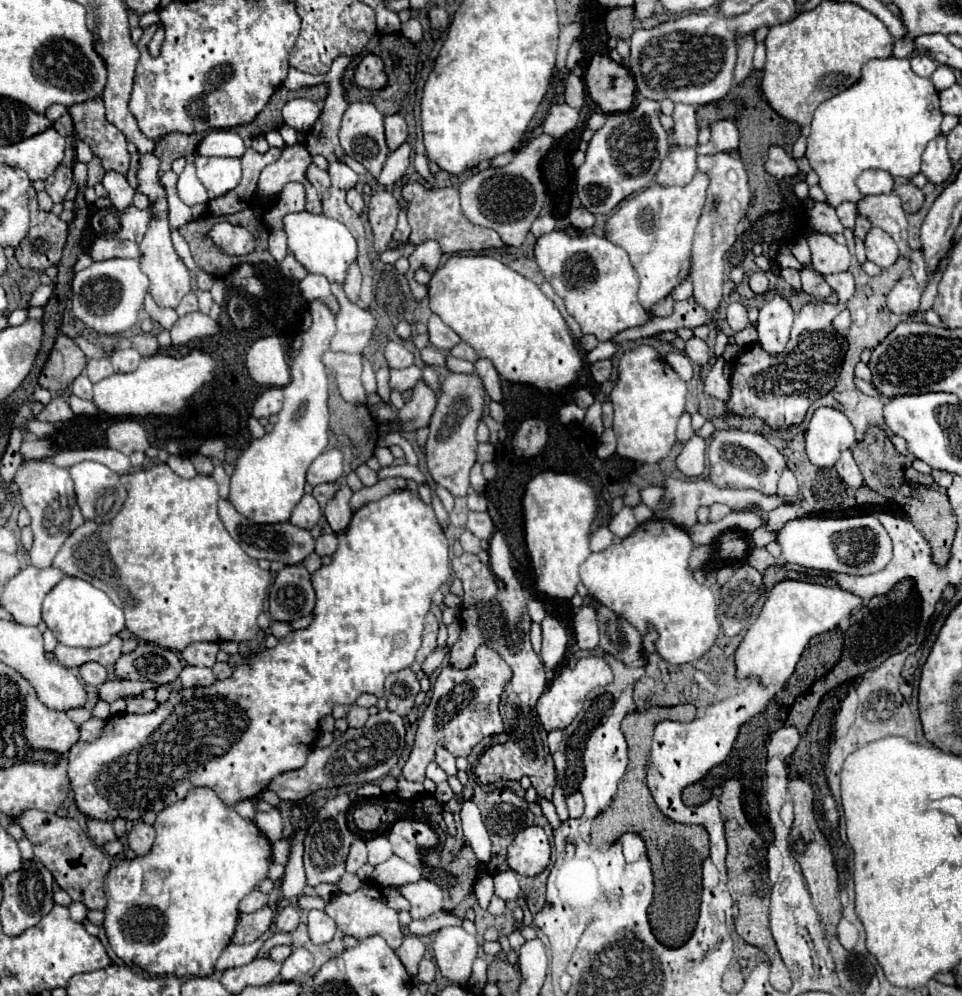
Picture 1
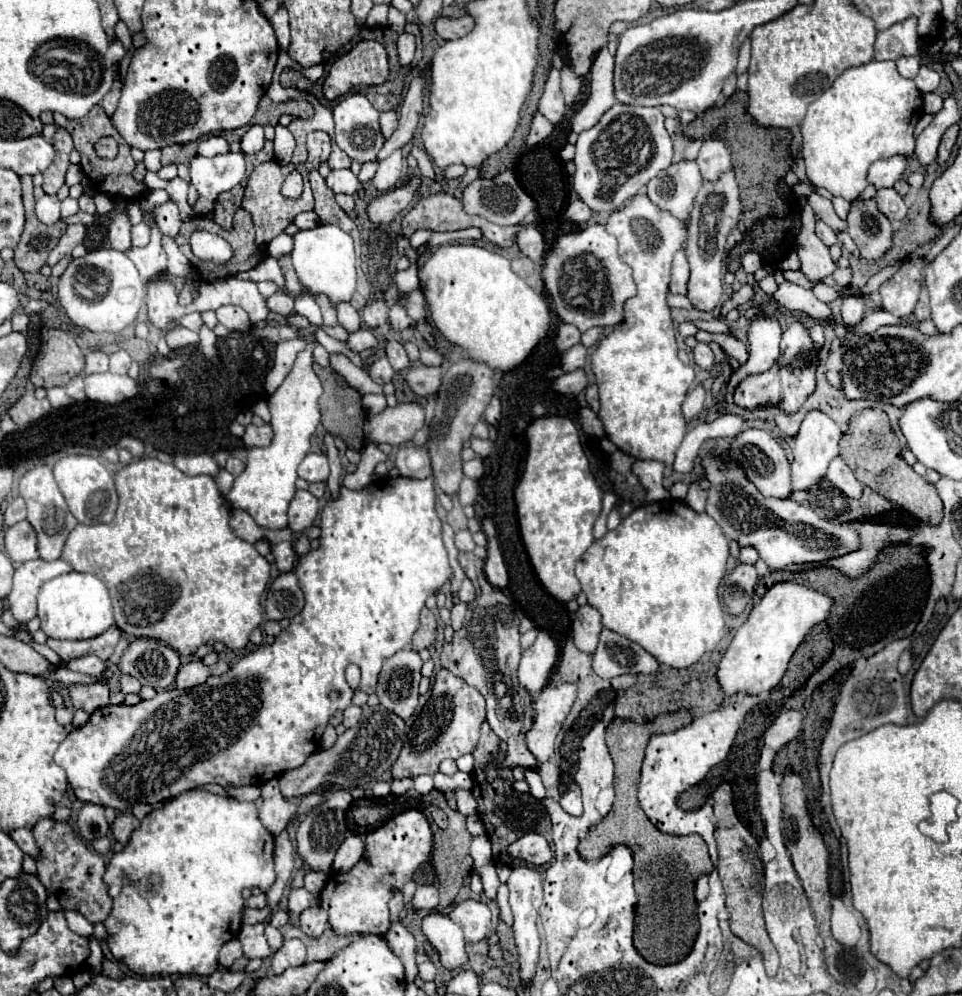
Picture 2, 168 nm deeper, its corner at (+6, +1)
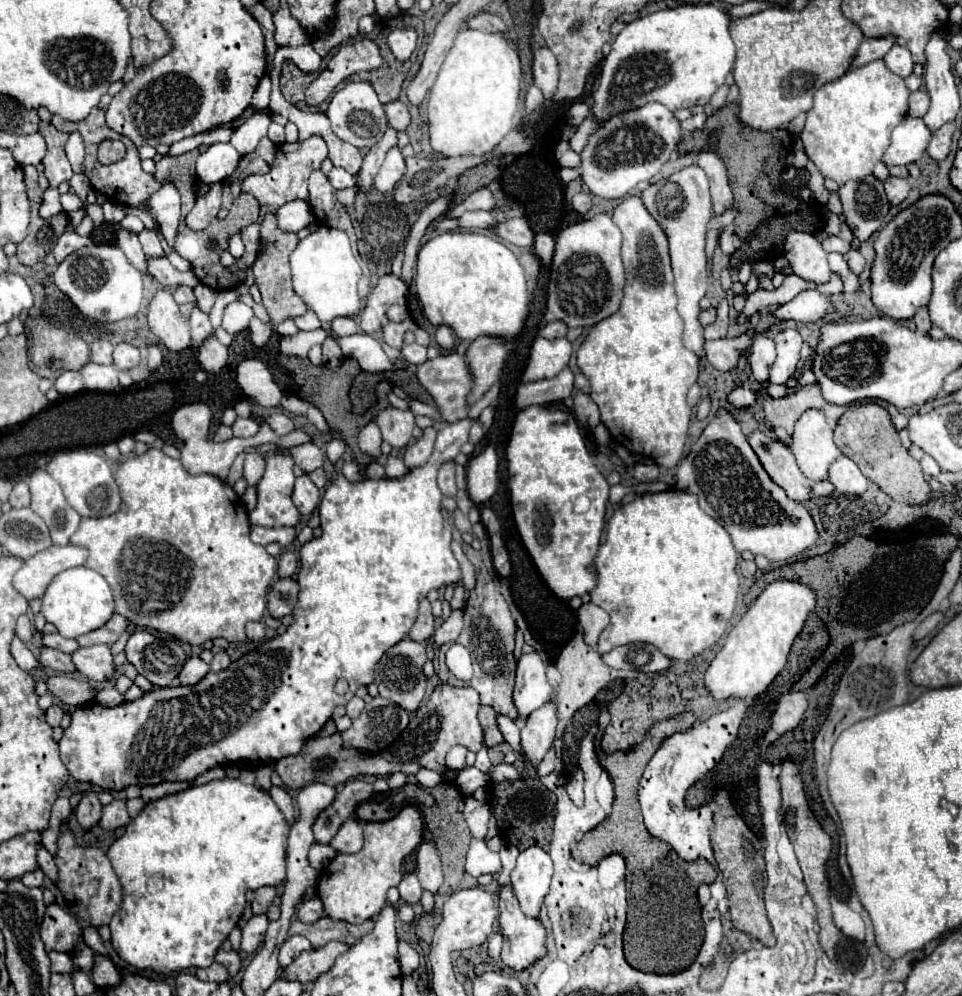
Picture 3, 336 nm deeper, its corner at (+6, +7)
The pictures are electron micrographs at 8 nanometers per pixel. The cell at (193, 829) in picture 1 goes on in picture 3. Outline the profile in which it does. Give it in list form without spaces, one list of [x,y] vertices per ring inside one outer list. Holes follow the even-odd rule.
[[[220,779],[220,781],[210,781],[206,785],[196,785],[190,787],[182,793],[176,795],[166,795],[162,799],[150,801],[138,817],[134,817],[130,821],[130,825],[126,827],[124,835],[120,839],[116,839],[110,849],[108,849],[108,859],[114,867],[114,873],[120,879],[122,885],[122,907],[114,913],[112,917],[112,947],[116,949],[116,953],[130,965],[138,967],[138,969],[148,969],[154,973],[172,973],[172,971],[182,971],[182,969],[190,969],[190,967],[210,967],[214,963],[214,955],[218,951],[218,947],[222,945],[222,941],[230,935],[230,931],[238,925],[238,919],[244,913],[244,905],[246,905],[246,891],[254,891],[258,887],[264,885],[280,885],[286,879],[284,873],[284,857],[286,857],[286,839],[288,839],[288,823],[284,821],[282,813],[278,811],[276,803],[272,801],[272,797],[260,789],[256,789],[254,785],[244,785],[238,779]],[[154,875],[160,875],[162,883],[152,885],[148,883]]]

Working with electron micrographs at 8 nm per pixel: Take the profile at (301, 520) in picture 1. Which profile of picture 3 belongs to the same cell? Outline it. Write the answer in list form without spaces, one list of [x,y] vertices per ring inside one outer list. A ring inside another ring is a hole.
[[[308,475],[296,477],[292,501],[294,501],[296,509],[300,511],[300,515],[312,515],[314,509],[318,507],[318,503],[320,503],[320,491],[318,491],[318,487],[308,479]]]

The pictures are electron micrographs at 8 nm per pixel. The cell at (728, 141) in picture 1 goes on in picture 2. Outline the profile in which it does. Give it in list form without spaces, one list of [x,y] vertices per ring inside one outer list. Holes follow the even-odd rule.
[[[718,139],[702,141],[702,149],[700,149],[696,163],[698,163],[700,173],[706,181],[718,181],[718,177],[732,167],[730,165],[730,151]]]

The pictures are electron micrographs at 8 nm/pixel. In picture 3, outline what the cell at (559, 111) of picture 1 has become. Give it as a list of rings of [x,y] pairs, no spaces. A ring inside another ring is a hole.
[[[538,49],[534,53],[534,83],[544,93],[544,99],[550,101],[558,89],[558,61],[550,49]]]

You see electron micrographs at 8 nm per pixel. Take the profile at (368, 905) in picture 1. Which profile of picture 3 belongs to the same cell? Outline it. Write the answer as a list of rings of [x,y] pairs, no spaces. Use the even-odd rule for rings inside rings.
[[[412,805],[404,807],[396,817],[380,823],[364,825],[364,847],[360,853],[338,853],[332,863],[320,873],[316,893],[324,903],[324,911],[330,919],[346,923],[364,923],[374,919],[386,907],[386,891],[398,887],[402,881],[402,863],[424,841],[424,819]]]

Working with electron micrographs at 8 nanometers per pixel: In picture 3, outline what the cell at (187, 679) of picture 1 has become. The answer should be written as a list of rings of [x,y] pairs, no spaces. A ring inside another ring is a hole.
[[[190,657],[184,663],[184,667],[182,667],[180,675],[178,675],[180,685],[194,685],[194,683],[198,683],[208,671],[210,671],[208,663],[204,663],[200,657]]]

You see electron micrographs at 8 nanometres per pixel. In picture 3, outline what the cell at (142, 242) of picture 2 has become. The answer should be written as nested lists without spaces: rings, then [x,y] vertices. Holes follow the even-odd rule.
[[[144,229],[144,231],[138,233],[138,237],[140,237],[140,243],[142,243],[146,255],[150,255],[150,257],[160,257],[160,255],[164,255],[162,245],[160,245],[160,241],[158,241],[158,235],[156,235],[154,231]]]

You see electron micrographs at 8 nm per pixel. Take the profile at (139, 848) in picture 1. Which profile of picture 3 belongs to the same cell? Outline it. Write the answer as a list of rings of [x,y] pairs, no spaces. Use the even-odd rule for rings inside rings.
[[[112,801],[108,807],[104,807],[102,819],[100,819],[102,829],[114,831],[118,827],[126,827],[128,823],[130,823],[130,815],[124,801]]]

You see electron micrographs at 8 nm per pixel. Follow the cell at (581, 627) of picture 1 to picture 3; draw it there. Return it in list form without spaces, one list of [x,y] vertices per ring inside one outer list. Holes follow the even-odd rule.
[[[584,603],[577,612],[578,622],[584,632],[584,641],[588,645],[596,645],[602,629],[610,623],[610,617],[604,609],[594,603]]]

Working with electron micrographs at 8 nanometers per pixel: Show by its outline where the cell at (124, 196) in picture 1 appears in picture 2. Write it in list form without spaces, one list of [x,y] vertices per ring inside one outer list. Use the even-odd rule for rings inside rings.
[[[116,201],[116,213],[114,213],[112,223],[108,227],[108,239],[110,239],[112,249],[126,253],[132,247],[132,243],[130,243],[130,229],[132,229],[132,225],[130,225],[128,217],[122,215],[122,209],[124,209],[124,203]]]

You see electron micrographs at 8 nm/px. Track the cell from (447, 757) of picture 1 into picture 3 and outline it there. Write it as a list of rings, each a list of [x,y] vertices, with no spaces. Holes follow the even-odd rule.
[[[456,745],[456,747],[452,747],[450,751],[448,751],[448,755],[446,755],[446,765],[448,767],[466,767],[466,763],[464,763],[464,757],[466,757],[466,747],[460,747],[460,745]]]

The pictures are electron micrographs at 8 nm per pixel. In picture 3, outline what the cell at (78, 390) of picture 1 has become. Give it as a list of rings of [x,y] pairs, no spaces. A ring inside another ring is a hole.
[[[66,371],[62,373],[56,381],[54,381],[54,387],[62,393],[62,395],[74,395],[78,391],[84,389],[82,385],[82,375],[78,371]]]

